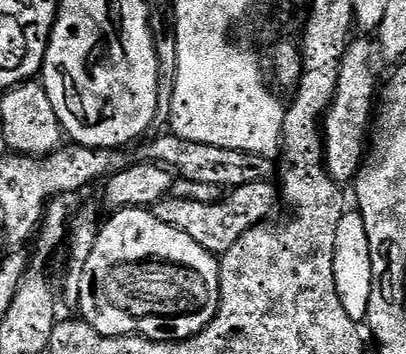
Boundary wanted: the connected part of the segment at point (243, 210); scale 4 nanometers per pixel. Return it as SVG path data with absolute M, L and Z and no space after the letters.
M272 181L262 183L248 183L246 187L231 190L223 200L214 203L198 203L173 201L165 199L151 206L150 212L162 223L190 235L194 243L198 243L205 251L213 255L222 255L248 229L267 222L272 208L278 205L278 189Z

